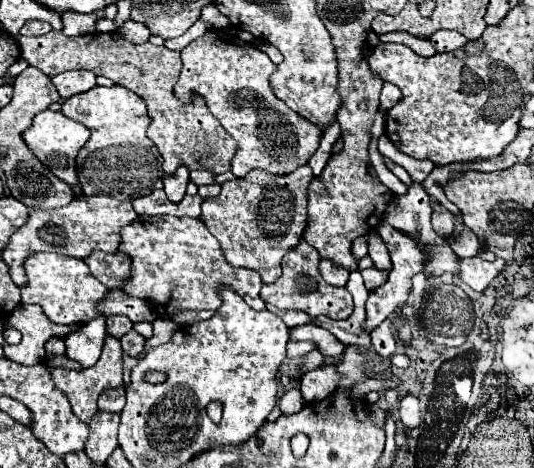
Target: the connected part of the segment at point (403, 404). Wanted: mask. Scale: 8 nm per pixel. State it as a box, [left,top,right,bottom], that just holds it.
[398,395,420,429]

